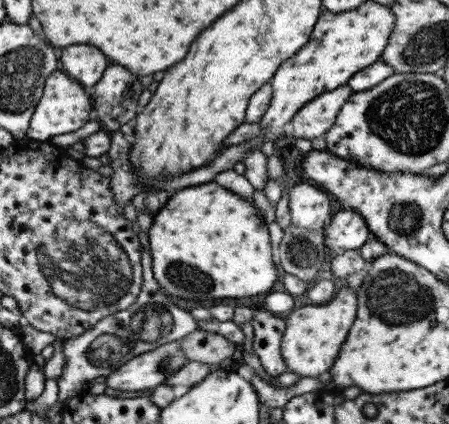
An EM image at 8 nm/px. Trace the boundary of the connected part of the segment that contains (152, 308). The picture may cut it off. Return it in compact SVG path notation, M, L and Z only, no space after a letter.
M142 248L142 267L144 279L137 300L128 308L101 319L92 329L82 335L63 340L63 351L66 357L64 371L58 381L58 401L64 403L72 400L82 391L82 386L98 377L110 376L122 364L135 358L138 354L156 349L159 345L182 339L198 330L198 320L189 310L174 304L166 295L156 279L152 277L150 253Z

